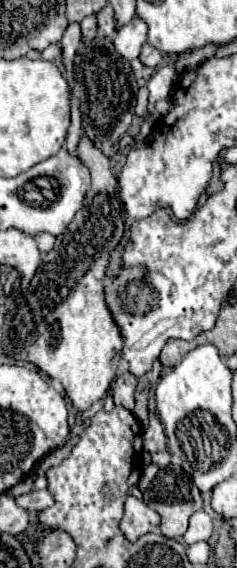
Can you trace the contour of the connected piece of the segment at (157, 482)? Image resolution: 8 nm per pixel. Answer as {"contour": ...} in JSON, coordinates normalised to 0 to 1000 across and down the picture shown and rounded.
{"contour":[[[705,820],[679,824],[654,838],[654,845],[620,856],[620,863],[603,866],[603,880],[629,894],[646,894],[671,908],[679,908],[679,923],[671,933],[688,944],[705,947],[764,947],[789,933],[789,919],[806,912],[814,901],[831,901],[857,891],[848,880],[848,866],[840,859],[806,849],[806,838],[781,831],[747,831],[747,824]]]}

